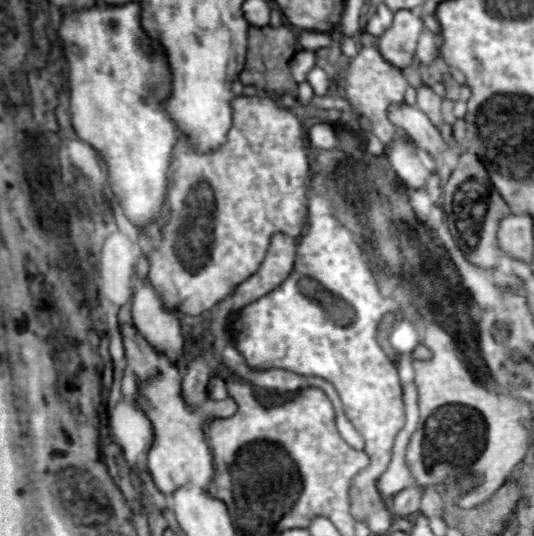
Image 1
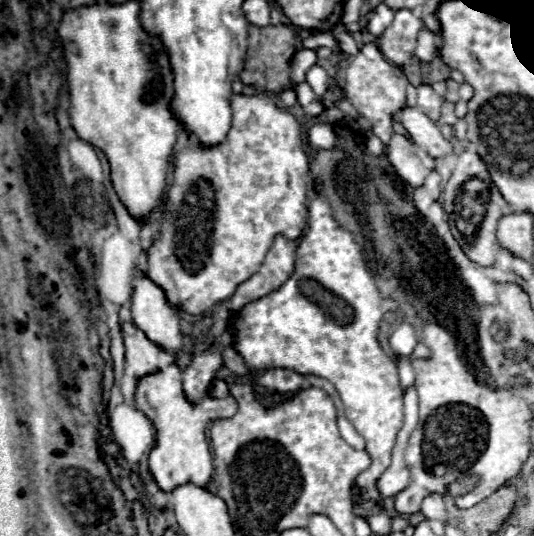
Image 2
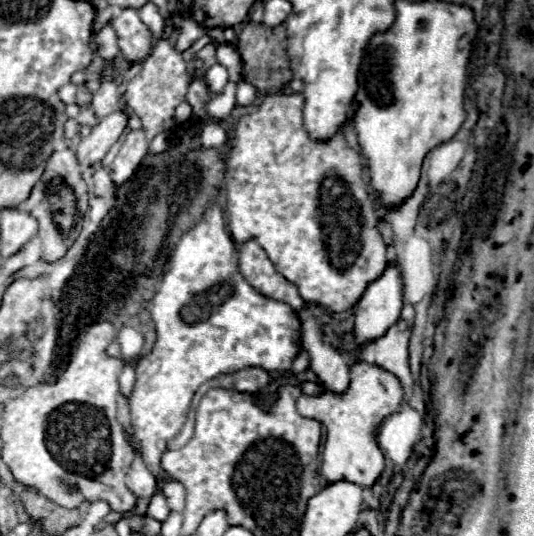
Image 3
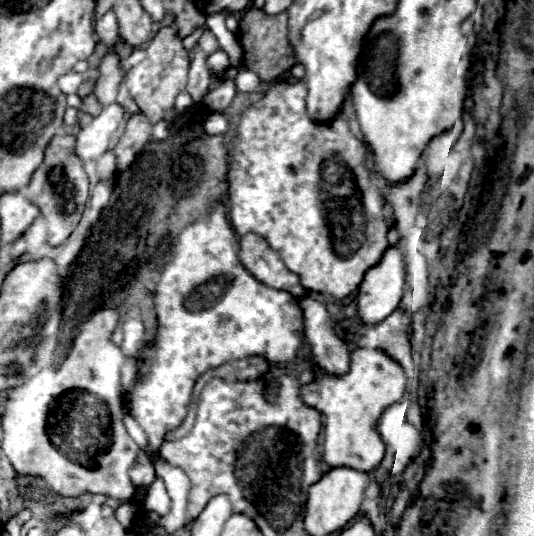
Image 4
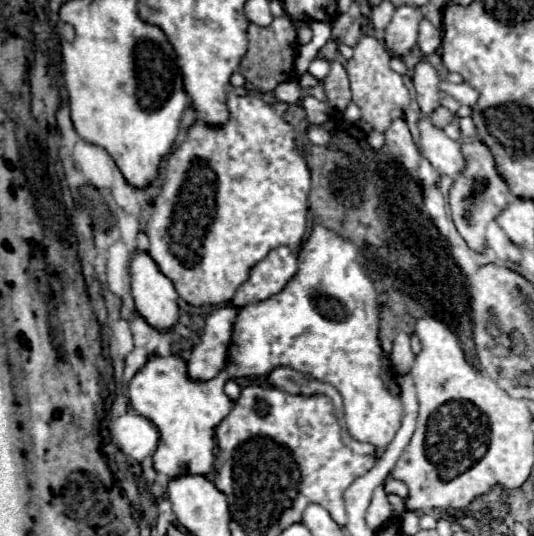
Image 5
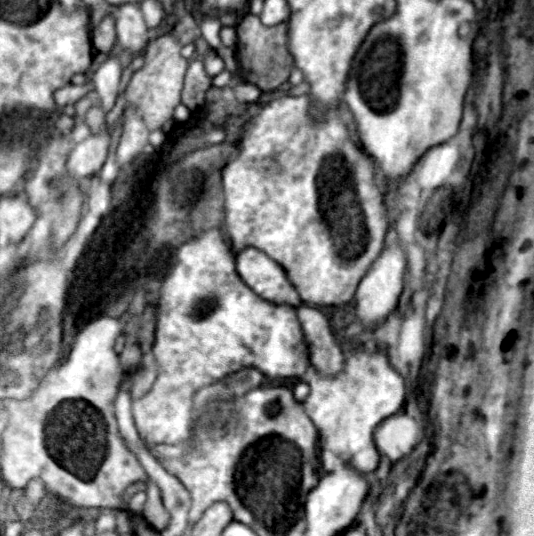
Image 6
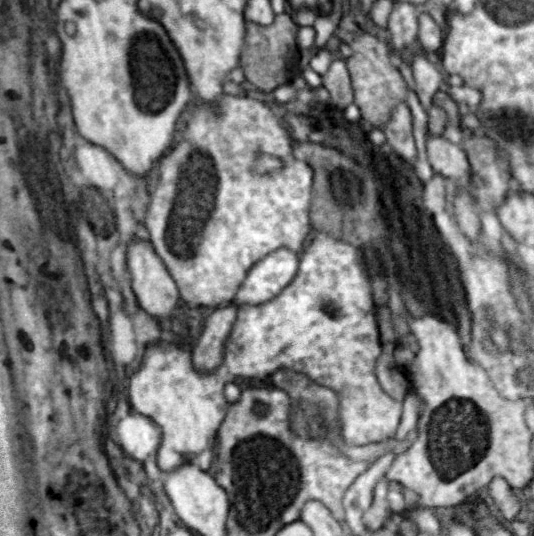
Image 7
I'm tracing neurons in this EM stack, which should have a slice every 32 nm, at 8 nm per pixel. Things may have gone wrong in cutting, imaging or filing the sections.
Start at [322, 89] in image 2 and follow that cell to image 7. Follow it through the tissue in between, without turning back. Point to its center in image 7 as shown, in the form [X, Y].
[323, 58]

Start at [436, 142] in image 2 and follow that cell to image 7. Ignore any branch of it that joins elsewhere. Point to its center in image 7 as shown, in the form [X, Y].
[449, 160]

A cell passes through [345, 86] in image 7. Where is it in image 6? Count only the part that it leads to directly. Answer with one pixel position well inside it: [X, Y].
[196, 84]

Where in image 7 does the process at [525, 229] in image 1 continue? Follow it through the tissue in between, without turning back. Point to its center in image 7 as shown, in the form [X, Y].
[520, 216]

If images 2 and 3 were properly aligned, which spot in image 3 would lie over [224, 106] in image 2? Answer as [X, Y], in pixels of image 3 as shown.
[309, 106]

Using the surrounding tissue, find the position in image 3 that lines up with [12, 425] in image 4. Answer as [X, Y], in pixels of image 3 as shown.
[10, 436]

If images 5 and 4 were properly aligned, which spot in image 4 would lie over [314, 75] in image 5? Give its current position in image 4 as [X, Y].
[221, 64]

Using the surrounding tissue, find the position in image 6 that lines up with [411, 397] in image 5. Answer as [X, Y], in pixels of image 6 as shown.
[122, 397]

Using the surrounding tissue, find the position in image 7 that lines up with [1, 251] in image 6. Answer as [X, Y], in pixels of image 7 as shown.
[532, 251]

